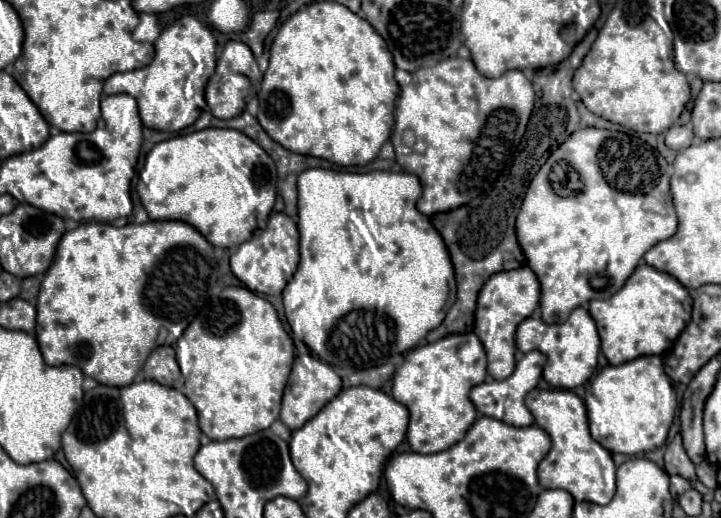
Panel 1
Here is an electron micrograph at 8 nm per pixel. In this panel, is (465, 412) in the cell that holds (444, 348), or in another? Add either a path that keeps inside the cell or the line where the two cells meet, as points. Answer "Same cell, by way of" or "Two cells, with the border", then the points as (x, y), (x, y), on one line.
Same cell, by way of (458, 379)

